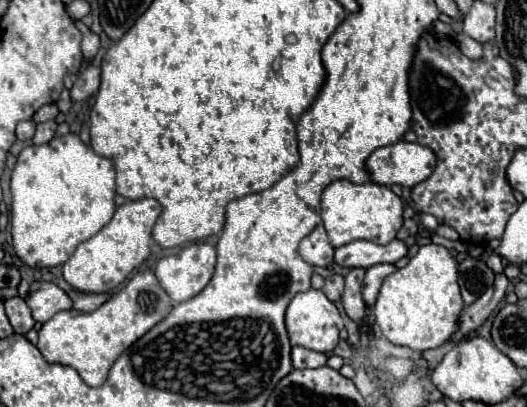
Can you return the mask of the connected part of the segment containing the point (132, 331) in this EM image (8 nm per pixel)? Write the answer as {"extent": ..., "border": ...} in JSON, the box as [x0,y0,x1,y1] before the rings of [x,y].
{"extent":[36,272,172,386],"border":[[[138,272],[126,282],[122,290],[112,294],[94,312],[62,310],[54,314],[38,330],[36,348],[50,364],[72,366],[88,386],[102,386],[116,358],[152,326],[156,326],[156,322],[160,322],[168,310],[172,310],[172,302],[156,282],[154,272]]]}

